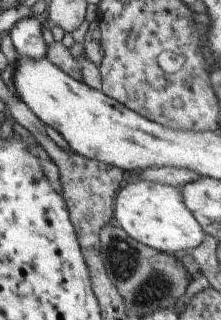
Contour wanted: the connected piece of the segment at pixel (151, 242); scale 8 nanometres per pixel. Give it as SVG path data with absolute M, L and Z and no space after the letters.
M127 179L117 192L113 221L118 230L164 253L181 253L200 246L205 232L184 205L182 188L148 180Z

